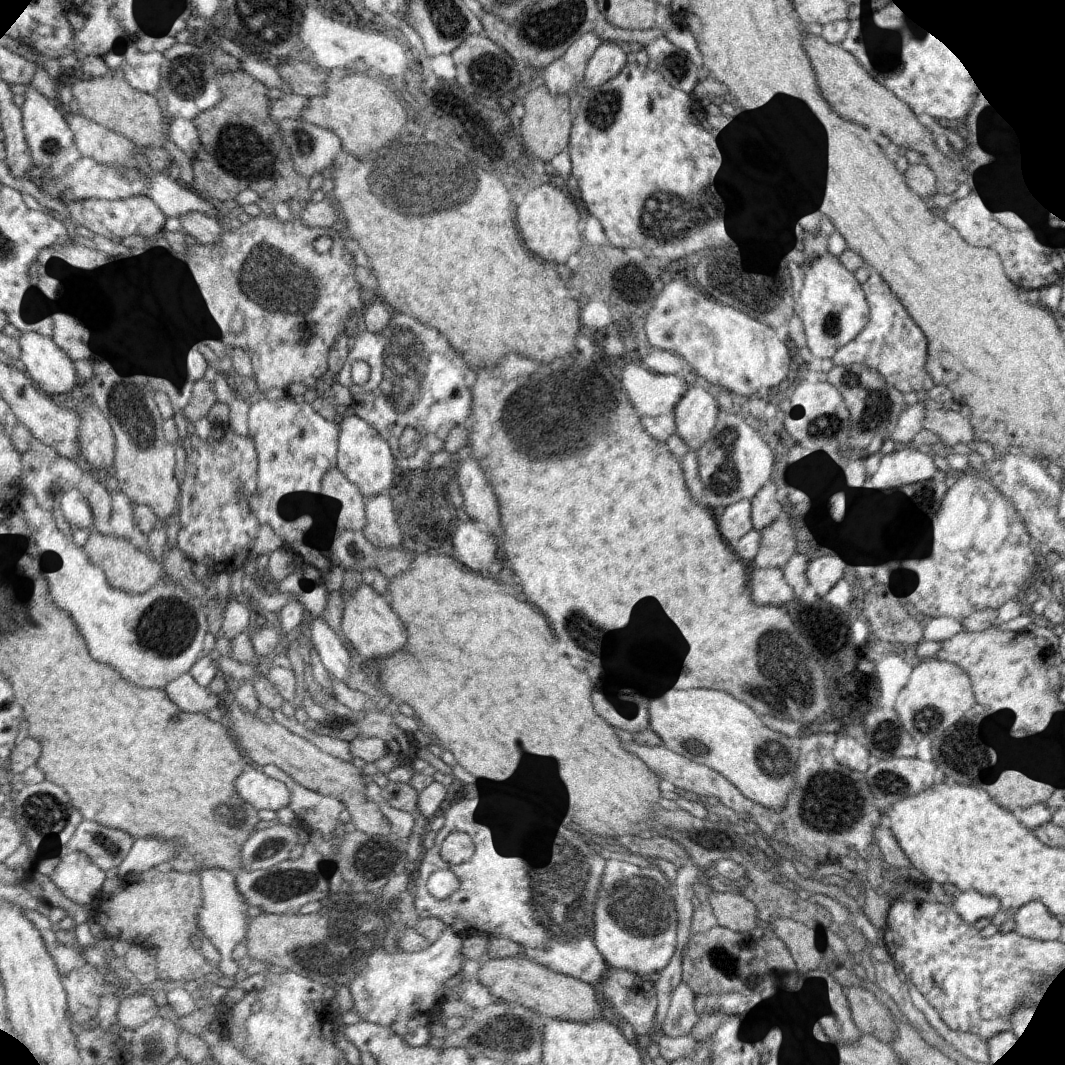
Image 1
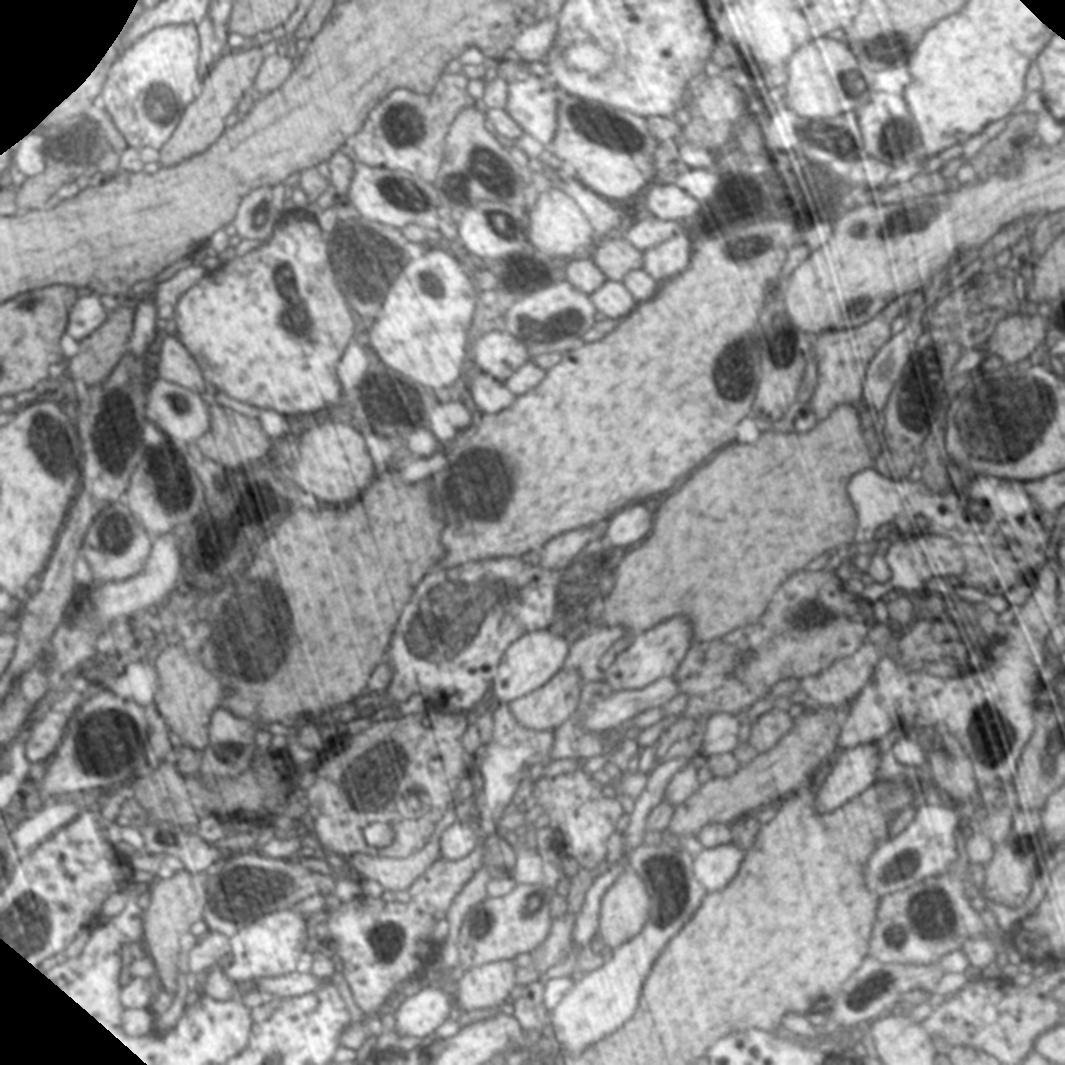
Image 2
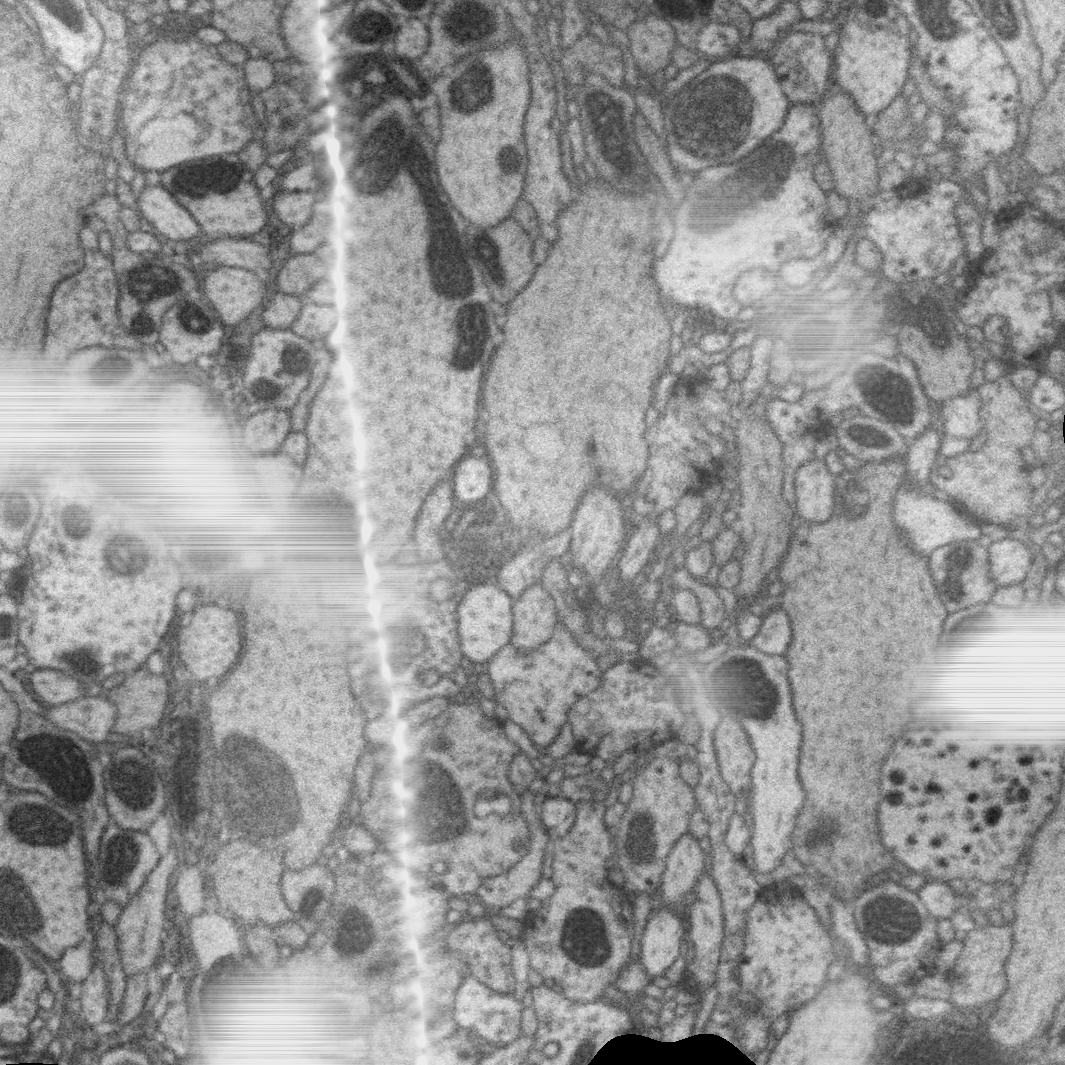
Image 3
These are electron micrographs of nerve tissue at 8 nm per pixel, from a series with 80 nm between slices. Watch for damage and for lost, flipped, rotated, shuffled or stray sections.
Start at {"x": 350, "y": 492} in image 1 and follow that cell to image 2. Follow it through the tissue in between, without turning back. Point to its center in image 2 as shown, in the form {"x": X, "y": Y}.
{"x": 550, "y": 706}

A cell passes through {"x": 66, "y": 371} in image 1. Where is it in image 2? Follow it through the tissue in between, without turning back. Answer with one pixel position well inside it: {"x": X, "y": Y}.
{"x": 421, "y": 1014}

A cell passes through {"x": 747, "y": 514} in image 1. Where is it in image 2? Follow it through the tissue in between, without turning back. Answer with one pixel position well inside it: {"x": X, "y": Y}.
{"x": 614, "y": 300}

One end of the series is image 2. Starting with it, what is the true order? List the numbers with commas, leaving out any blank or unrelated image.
2, 3, 1

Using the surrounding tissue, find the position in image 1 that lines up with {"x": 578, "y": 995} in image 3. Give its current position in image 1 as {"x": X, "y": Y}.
{"x": 39, "y": 259}

